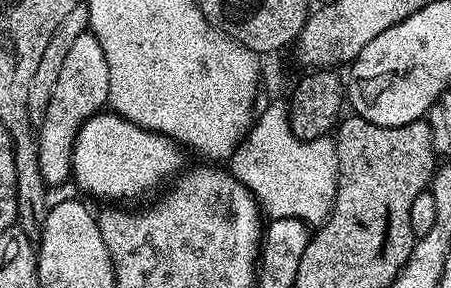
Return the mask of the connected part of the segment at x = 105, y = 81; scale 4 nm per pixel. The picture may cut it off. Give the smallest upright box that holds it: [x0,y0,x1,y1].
[37,32,109,186]

